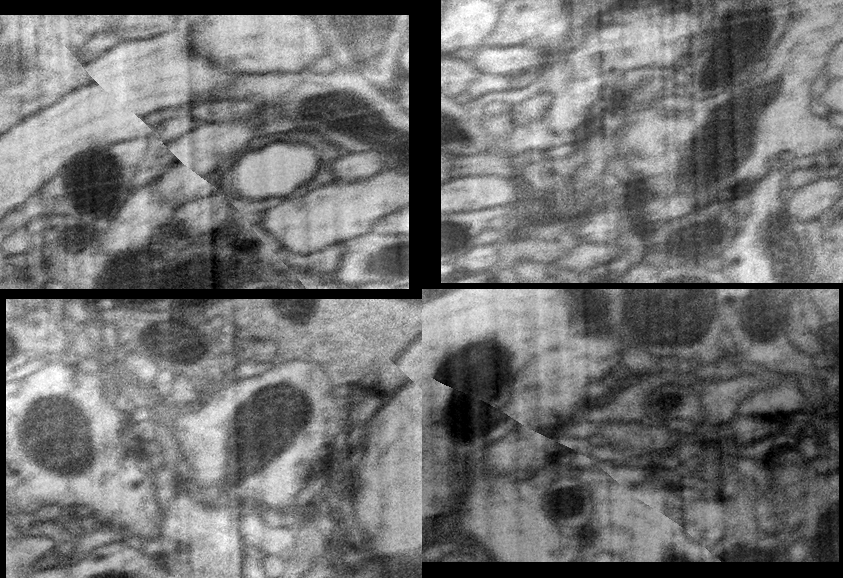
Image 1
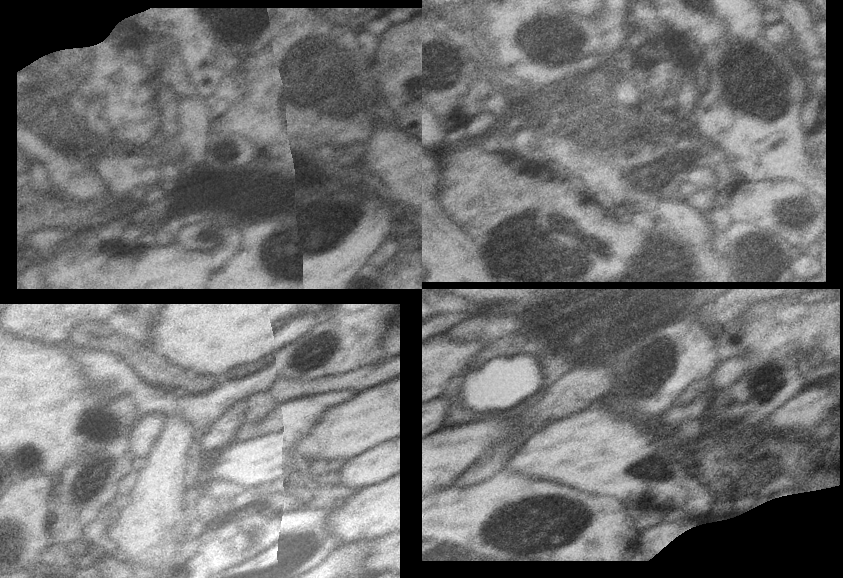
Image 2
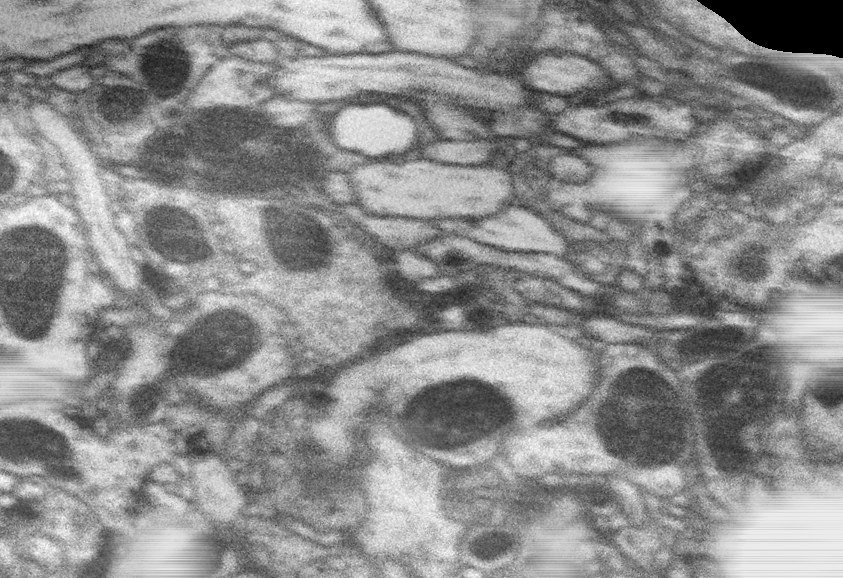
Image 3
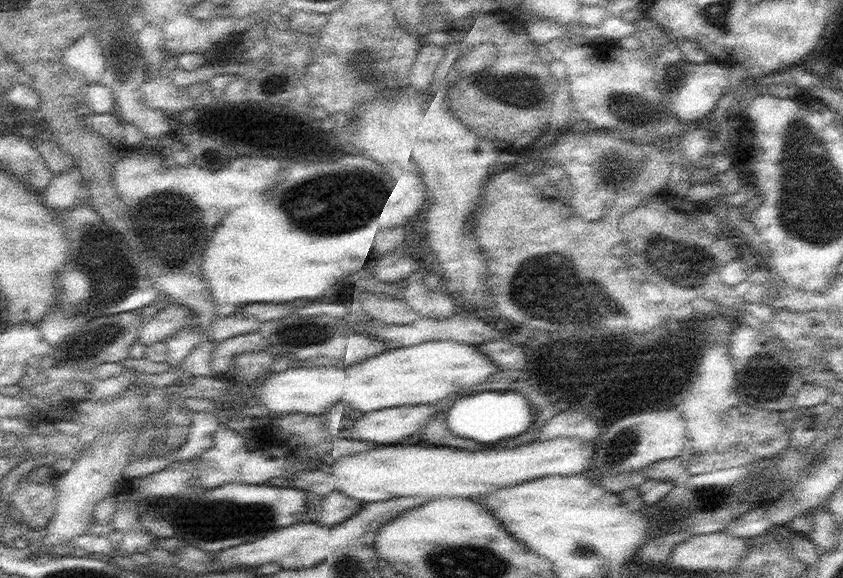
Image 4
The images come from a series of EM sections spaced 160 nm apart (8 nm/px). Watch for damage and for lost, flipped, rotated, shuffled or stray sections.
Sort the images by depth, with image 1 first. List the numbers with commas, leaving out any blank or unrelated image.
1, 3, 4, 2

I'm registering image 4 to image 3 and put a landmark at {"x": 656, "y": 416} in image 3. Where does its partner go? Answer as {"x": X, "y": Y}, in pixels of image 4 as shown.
{"x": 158, "y": 240}

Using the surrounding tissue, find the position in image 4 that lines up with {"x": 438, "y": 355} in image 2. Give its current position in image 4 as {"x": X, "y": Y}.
{"x": 414, "y": 369}

